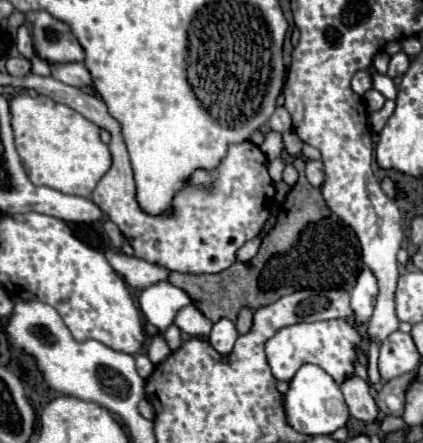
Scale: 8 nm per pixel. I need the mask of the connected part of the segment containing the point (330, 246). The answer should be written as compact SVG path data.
M297 157L293 165L299 171L299 181L285 199L289 205L277 215L277 225L263 237L257 255L249 263L235 263L215 275L171 273L169 283L183 289L209 321L215 323L221 317L235 321L237 311L243 305L257 309L301 289L351 291L355 287L361 257L357 235L351 227L341 223L333 211L329 211L321 191L309 185L303 173L305 161Z

